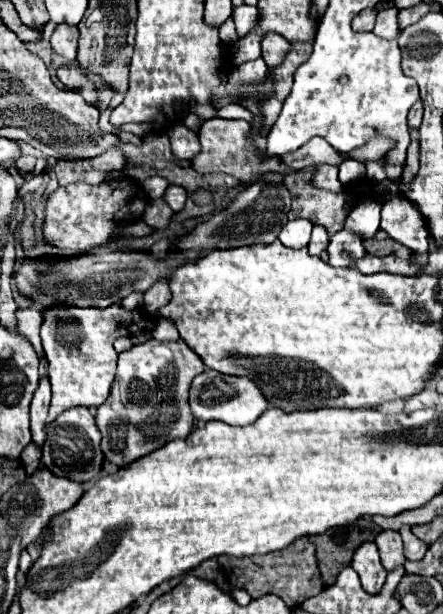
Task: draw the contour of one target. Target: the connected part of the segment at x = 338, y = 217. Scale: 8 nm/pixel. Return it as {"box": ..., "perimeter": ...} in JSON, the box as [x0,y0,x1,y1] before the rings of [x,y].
{"box":[284,170,346,234],"perimeter":[[[304,170],[294,176],[286,176],[284,184],[292,194],[290,218],[306,218],[312,224],[324,226],[328,234],[336,234],[338,230],[342,230],[346,220],[346,214],[342,210],[346,202],[344,192],[334,194],[314,188],[310,184],[310,174]]]}

